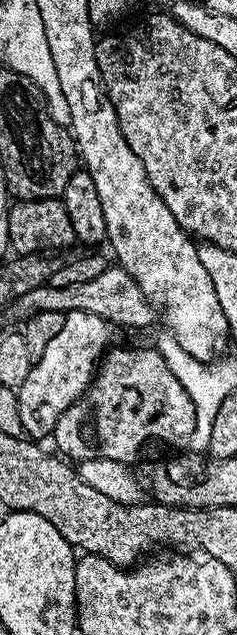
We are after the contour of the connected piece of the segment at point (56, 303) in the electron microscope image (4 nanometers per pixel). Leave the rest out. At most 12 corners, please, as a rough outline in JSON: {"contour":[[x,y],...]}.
{"contour":[[119,266],[66,288],[34,288],[24,316],[90,312],[144,328],[155,306]]}

